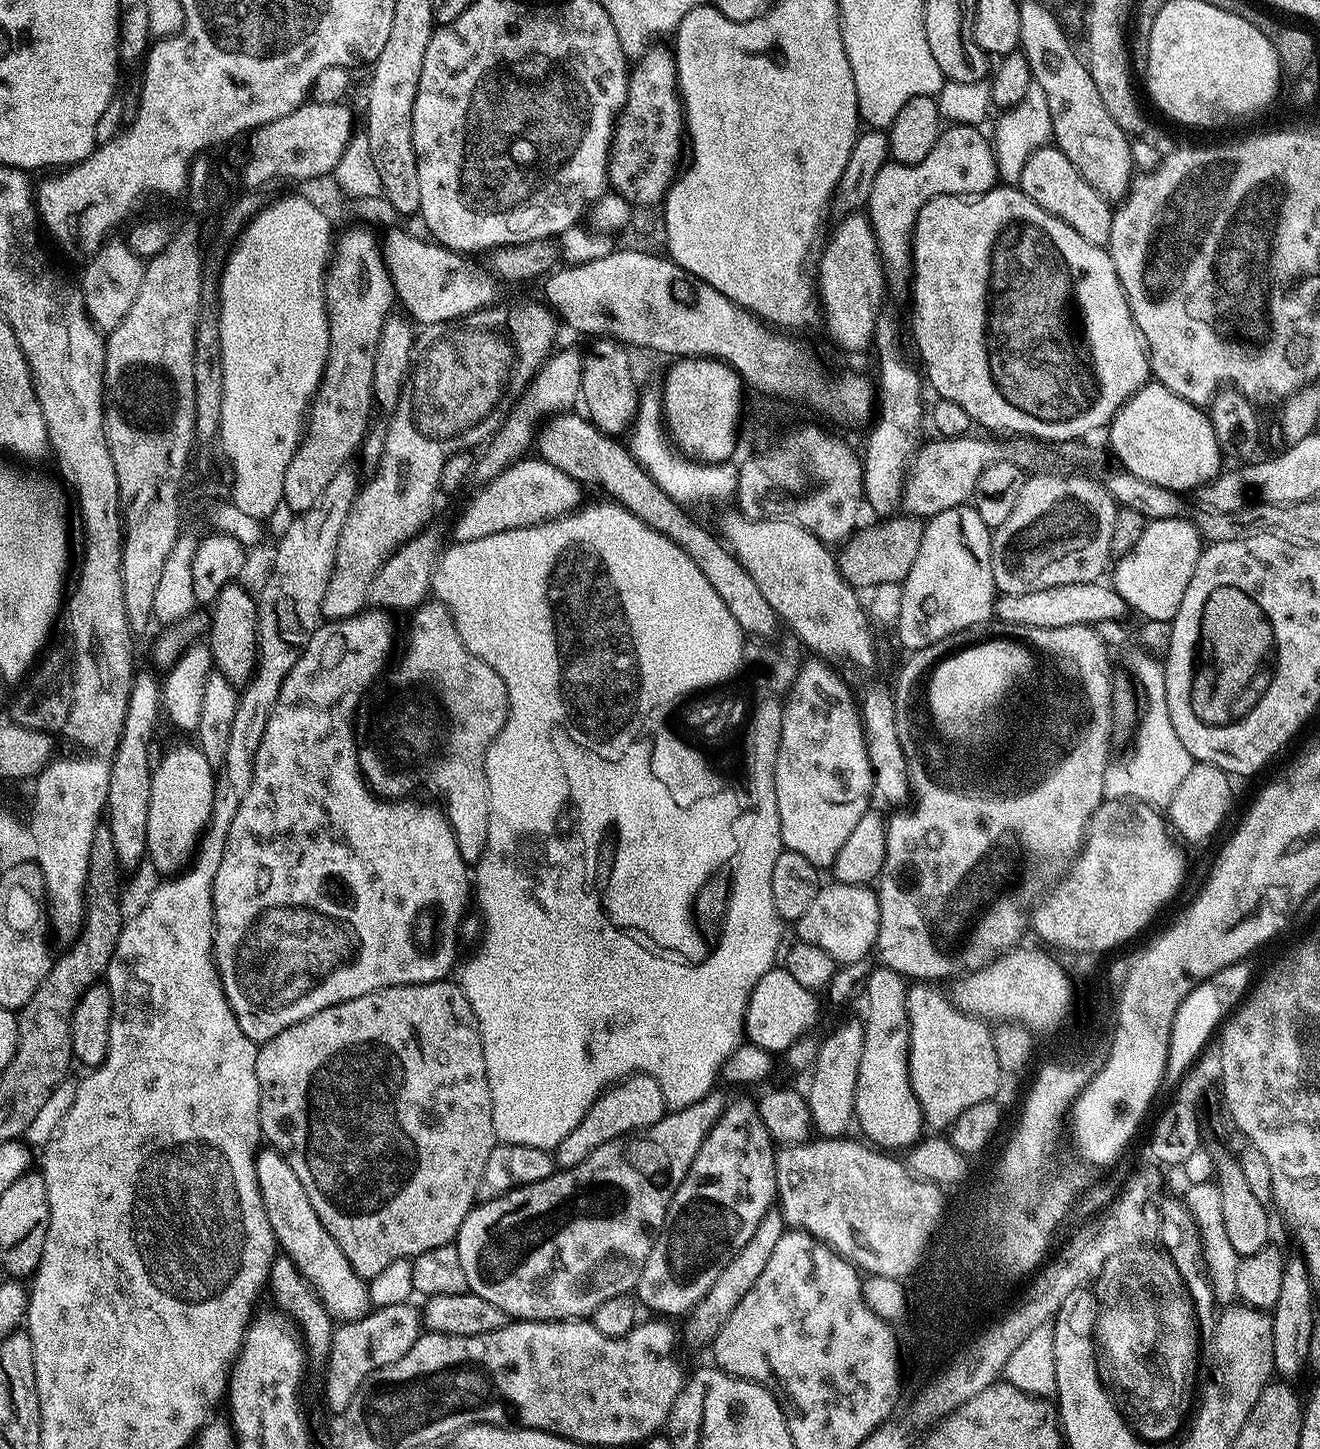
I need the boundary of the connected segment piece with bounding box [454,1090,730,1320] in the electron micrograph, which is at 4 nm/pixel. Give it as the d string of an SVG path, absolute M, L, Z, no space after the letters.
M720 1091L708 1092L701 1100L690 1106L677 1108L664 1114L668 1116L662 1117L663 1115L661 1115L659 1118L653 1119L647 1128L641 1128L639 1132L631 1132L628 1136L619 1136L616 1140L598 1146L598 1150L594 1150L594 1154L590 1154L590 1158L578 1162L578 1166L560 1168L553 1172L550 1178L542 1178L542 1182L527 1184L521 1188L510 1190L493 1200L477 1203L470 1210L470 1214L466 1214L466 1222L462 1222L454 1241L458 1250L458 1259L462 1261L462 1270L466 1273L468 1291L478 1294L478 1298L486 1298L486 1302L490 1302L490 1306L498 1306L498 1310L502 1310L512 1320L578 1320L588 1318L591 1317L594 1310L598 1310L598 1306L602 1306L602 1302L606 1302L606 1298L629 1295L635 1289L638 1278L642 1274L642 1266L646 1266L646 1258L650 1258L650 1250L654 1246L660 1229L664 1226L668 1207L678 1186L682 1186L706 1134L718 1122L718 1118L722 1118L722 1114L729 1106L730 1096Z

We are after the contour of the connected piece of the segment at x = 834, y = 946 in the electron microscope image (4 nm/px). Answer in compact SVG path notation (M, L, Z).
M825 883L819 894L810 902L806 914L794 921L799 943L819 946L826 950L837 965L859 964L876 946L878 922L880 921L880 900L871 887L863 884Z

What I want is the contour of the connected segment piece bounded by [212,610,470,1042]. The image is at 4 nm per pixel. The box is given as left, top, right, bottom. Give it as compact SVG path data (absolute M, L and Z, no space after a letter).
M361 610L357 616L324 622L312 631L312 637L302 650L298 662L294 662L290 674L286 674L282 690L278 690L278 702L274 702L270 722L266 722L262 742L258 742L250 790L246 798L242 798L242 806L238 806L234 822L230 822L226 850L222 850L222 862L218 866L218 875L214 877L212 891L212 954L232 1013L236 1016L238 1026L242 1026L242 1034L257 1042L274 1038L274 1034L282 1034L282 1030L310 1018L310 1014L318 1014L318 1010L326 1010L379 988L445 979L456 964L456 944L461 943L460 924L464 921L464 907L468 900L470 904L470 868L458 850L458 842L448 825L448 818L437 805L435 808L432 804L419 804L416 800L396 800L391 804L391 799L377 796L361 774L356 757L358 738L354 733L354 721L364 691L372 683L377 683L389 663L388 655L392 652L391 619L393 617L384 610Z

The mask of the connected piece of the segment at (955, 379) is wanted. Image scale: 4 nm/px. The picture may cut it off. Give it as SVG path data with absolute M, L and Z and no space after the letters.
M997 186L981 196L939 196L930 198L916 219L916 231L912 238L912 274L910 293L916 303L912 312L912 332L916 335L916 352L924 363L923 375L932 383L935 394L941 400L958 402L966 414L970 414L973 425L989 428L989 433L1021 432L1024 438L1037 441L1076 442L1087 432L1107 429L1114 414L1140 387L1149 383L1148 354L1140 331L1132 317L1126 294L1120 285L1118 270L1114 270L1112 256L1107 247L1099 248L1094 242L1086 242L1078 230L1066 226L1062 218L1054 218L1042 210L1016 186Z

